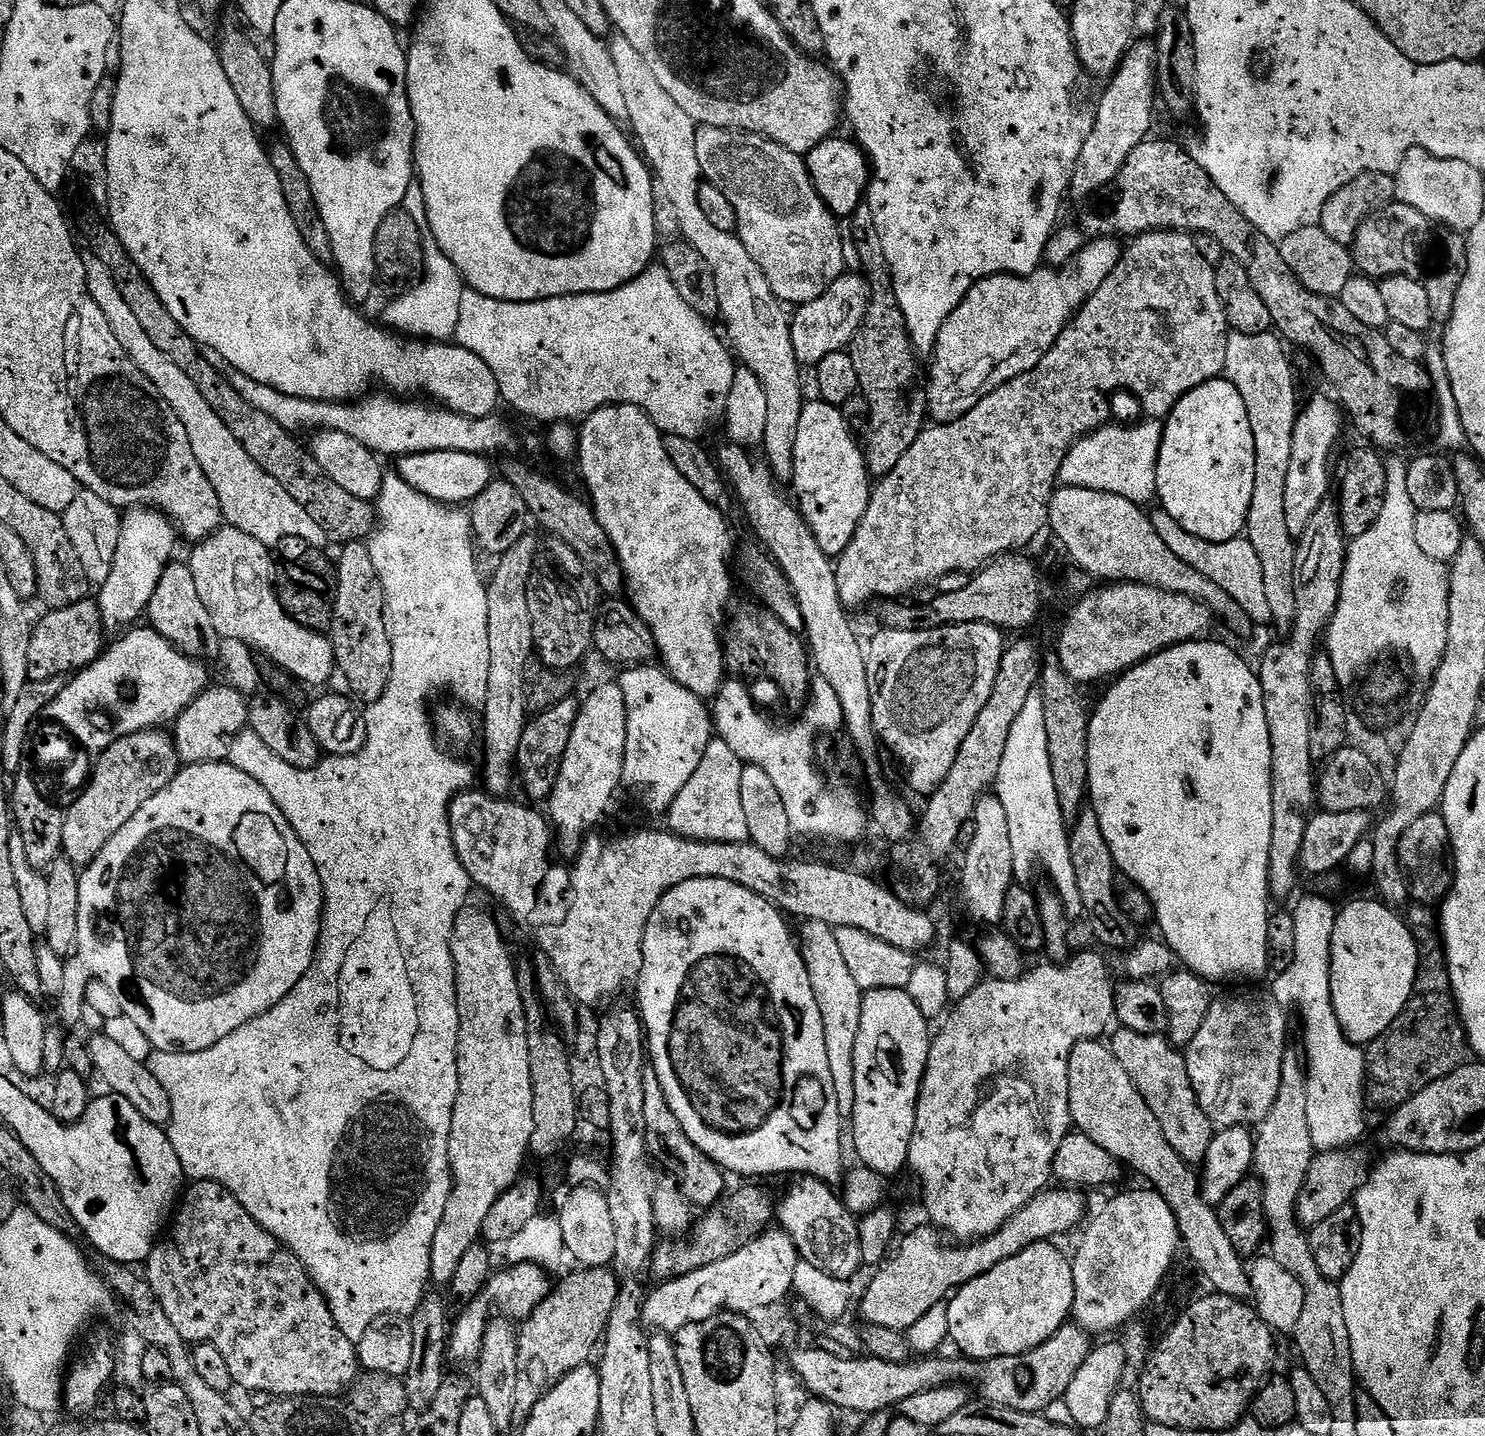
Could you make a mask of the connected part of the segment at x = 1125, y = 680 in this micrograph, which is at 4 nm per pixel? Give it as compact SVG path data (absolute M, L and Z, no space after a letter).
M1201 638L1199 640L1189 640L1187 644L1173 644L1172 647L1164 649L1163 652L1156 653L1155 656L1149 656L1141 664L1136 664L1129 668L1119 678L1111 681L1112 689L1105 694L1100 700L1100 705L1090 712L1088 722L1089 732L1089 766L1088 766L1088 788L1087 795L1090 797L1090 806L1098 814L1098 826L1102 826L1102 838L1110 846L1110 854L1114 858L1117 869L1123 875L1126 875L1134 881L1139 887L1146 892L1147 898L1153 904L1155 912L1154 924L1160 927L1159 935L1163 943L1167 944L1168 949L1172 952L1177 961L1180 960L1187 971L1198 974L1202 979L1209 982L1216 980L1256 980L1264 971L1269 971L1267 960L1267 924L1270 917L1268 910L1268 900L1270 893L1268 891L1268 867L1270 866L1270 838L1272 837L1272 747L1270 746L1270 726L1266 722L1266 706L1264 705L1264 691L1260 685L1260 677L1257 669L1252 668L1235 652L1232 648L1227 648L1224 644L1215 644L1212 638Z

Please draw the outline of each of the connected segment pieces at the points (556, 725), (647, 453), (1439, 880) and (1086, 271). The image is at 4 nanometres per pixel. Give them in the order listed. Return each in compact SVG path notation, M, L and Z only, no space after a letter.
M569 698L550 706L550 710L535 713L529 719L516 755L518 780L519 783L524 783L524 792L529 796L527 797L529 801L544 802L552 795L558 782L558 774L562 770L562 758L566 754L566 746L570 743L570 734L574 734L574 722L580 713L580 706L579 699Z
M608 404L584 417L578 435L580 472L592 495L591 506L618 554L627 591L632 591L632 609L646 626L650 626L650 634L654 634L659 663L668 667L667 675L671 679L686 686L694 695L715 697L726 682L722 625L732 600L732 580L734 584L734 572L730 567L734 547L732 532L728 529L729 517L710 506L710 502L678 474L674 462L670 462L670 454L666 454L664 436L641 408Z
M1432 811L1420 817L1402 834L1397 848L1401 872L1408 884L1409 897L1417 904L1436 906L1452 889L1454 865L1452 863L1452 839L1446 830L1446 822L1439 811Z
M1096 238L1085 243L1081 252L1069 264L1041 266L1029 276L1001 274L978 281L968 291L966 298L962 298L954 314L946 318L936 339L934 355L931 357L932 389L928 392L927 415L937 424L954 422L974 410L974 406L982 402L987 392L998 390L998 386L1010 382L1020 372L1034 370L1044 355L1056 345L1064 327L1096 293L1098 286L1106 282L1114 266L1118 266L1121 255L1122 244L1119 239Z

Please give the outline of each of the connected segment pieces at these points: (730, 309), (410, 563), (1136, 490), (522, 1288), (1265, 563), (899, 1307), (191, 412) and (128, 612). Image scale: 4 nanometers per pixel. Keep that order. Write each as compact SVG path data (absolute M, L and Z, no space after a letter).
M619 34L613 35L608 49L610 54L614 54L614 62L618 65L618 78L622 91L626 94L627 123L632 124L630 130L635 143L650 165L663 199L664 196L668 199L668 204L676 215L676 224L684 235L681 237L687 244L694 246L702 258L706 258L706 266L710 266L714 274L714 286L718 286L720 316L728 327L727 339L731 351L735 359L750 369L758 382L762 382L762 390L766 390L763 459L777 481L791 481L794 474L794 438L798 422L802 419L806 397L804 384L800 381L802 365L796 361L794 354L789 313L784 313L785 305L774 294L770 282L766 282L766 274L762 274L758 262L746 254L746 246L742 246L739 236L735 232L716 229L706 219L702 206L698 206L702 177L696 149L696 121L690 118L690 114L686 114L686 110L682 110L682 106L678 106L678 102L674 102L674 98L670 98L670 94L666 94L665 88L654 75L654 70L646 66L642 54L630 46L628 39Z
M395 474L385 475L380 498L375 501L374 507L378 513L378 527L367 541L367 546L384 587L388 632L393 644L393 666L384 696L367 705L364 712L364 721L368 725L362 750L349 756L328 756L312 768L295 768L290 766L290 762L282 762L282 758L278 758L278 754L274 754L274 750L270 750L270 746L258 738L258 734L245 730L234 738L227 758L227 763L242 770L242 774L250 774L250 778L254 778L254 782L258 782L258 786L270 794L278 810L286 814L294 834L298 834L318 870L324 891L324 916L320 919L320 943L316 946L316 959L298 986L294 986L294 990L290 990L290 994L286 994L278 1006L246 1022L246 1026L238 1026L234 1034L226 1034L226 1038L210 1046L210 1050L194 1054L153 1051L147 1060L154 1078L162 1082L162 1090L170 1094L172 1116L168 1119L166 1131L174 1146L174 1154L178 1154L178 1162L182 1162L185 1177L192 1182L213 1180L226 1186L226 1190L230 1190L230 1194L234 1194L234 1198L246 1206L254 1222L261 1224L300 1259L308 1277L315 1282L324 1295L324 1301L330 1306L330 1314L334 1314L338 1330L342 1330L342 1334L346 1334L346 1338L353 1342L363 1338L374 1318L382 1318L386 1314L411 1317L422 1302L432 1274L430 1246L434 1242L434 1233L438 1231L438 1222L442 1222L452 1189L448 1143L454 1102L458 1098L460 1041L452 935L454 922L469 903L468 895L474 892L474 885L454 850L448 808L455 796L469 791L473 784L471 766L464 760L455 760L451 751L443 752L439 748L441 745L430 719L430 708L428 712L428 699L432 691L440 692L445 688L457 696L453 697L461 705L480 706L486 698L486 686L490 682L488 585L485 577L480 577L480 568L476 565L478 552L474 547L471 515L456 506L434 503L430 498L418 494L418 490L406 486L406 482Z
M1145 419L1135 427L1124 427L1122 424L1112 422L1094 432L1089 432L1087 436L1080 437L1066 454L1060 467L1059 483L1065 488L1085 488L1106 494L1118 494L1118 498L1126 498L1135 504L1148 506L1151 500L1153 503L1157 499L1156 471L1163 433L1163 419Z
M513 1264L504 1266L501 1272L500 1269L493 1271L488 1278L488 1283L484 1286L483 1298L478 1298L469 1308L465 1308L455 1317L446 1345L447 1359L449 1361L457 1360L460 1364L469 1363L469 1365L478 1360L483 1334L487 1330L490 1319L488 1304L484 1301L485 1298L496 1306L496 1312L501 1317L505 1317L512 1322L522 1322L548 1297L550 1291L548 1276L547 1271L534 1267L532 1264Z
M1275 331L1263 332L1262 334L1232 332L1226 342L1226 366L1223 375L1232 383L1234 390L1238 390L1238 394L1242 394L1242 402L1246 402L1246 415L1250 417L1250 430L1254 430L1254 498L1250 498L1246 539L1250 542L1250 546L1254 546L1254 551L1258 554L1258 562L1262 562L1262 582L1266 586L1266 602L1268 603L1268 615L1271 623L1276 624L1282 629L1282 632L1286 632L1291 629L1294 622L1294 566L1296 565L1297 545L1297 541L1286 530L1286 473L1290 471L1290 449L1294 447L1294 426L1298 415L1298 403L1296 404L1296 376L1292 373L1292 364L1288 361L1288 356L1284 353L1283 347L1285 348L1285 345Z
M1072 1186L1049 1187L1039 1192L1029 1204L1022 1206L1022 1210L1018 1210L1018 1214L1014 1214L1014 1218L1007 1220L1001 1228L994 1230L994 1234L984 1236L980 1240L961 1243L959 1246L952 1246L956 1248L943 1248L940 1245L941 1233L932 1226L916 1228L912 1233L907 1233L902 1242L901 1253L889 1259L879 1269L881 1272L869 1282L864 1297L861 1300L859 1297L858 1308L860 1304L860 1312L864 1315L863 1323L886 1326L895 1332L907 1333L908 1328L912 1327L918 1318L929 1313L937 1304L947 1301L955 1289L974 1282L974 1278L982 1278L982 1274L994 1270L998 1262L1006 1262L1006 1258L1014 1258L1014 1254L1022 1254L1022 1250L1035 1244L1055 1241L1057 1239L1055 1236L1070 1231L1084 1216L1084 1196L1083 1191Z
M90 250L85 251L83 257L88 275L88 293L94 302L98 302L102 314L106 314L110 330L114 330L114 338L118 338L122 350L126 350L130 362L134 362L134 366L138 366L138 370L142 370L142 374L154 382L158 394L170 402L174 414L178 414L182 426L186 426L194 458L198 458L198 466L202 466L206 478L210 478L210 486L214 486L214 494L218 494L225 521L231 527L242 530L242 534L258 538L258 542L262 542L269 550L275 549L275 544L283 540L292 539L305 540L308 543L305 545L316 550L323 549L323 544L327 545L329 538L322 526L318 526L318 522L314 522L314 518L310 518L310 514L306 514L306 510L302 510L302 506L298 506L298 502L294 502L294 498L290 498L290 494L286 494L286 490L282 490L282 486L274 482L274 478L270 478L270 474L266 474L266 470L262 470L262 466L258 466L258 462L254 462L246 450L242 450L242 442L238 442L238 438L230 434L226 422L214 414L210 402L206 402L206 398L202 398L198 392L198 386L194 386L194 382L190 382L190 378L186 378L186 374L182 374L182 370L178 370L178 366L174 366L174 362L170 362L170 358L166 358L166 354L162 354L162 350L150 342L149 335L142 330L138 317L122 298L102 258Z
M145 506L123 513L118 554L114 554L110 578L106 578L106 582L98 588L100 616L104 620L105 629L123 629L135 625L139 621L136 619L139 616L141 619L147 613L150 598L154 598L154 590L158 590L158 578L162 578L169 564L173 563L176 540L178 541L178 529L163 512Z

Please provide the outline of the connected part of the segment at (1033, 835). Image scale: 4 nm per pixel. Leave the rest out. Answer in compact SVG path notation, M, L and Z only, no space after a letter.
M1038 690L1026 698L1026 706L1022 706L1014 726L1010 726L1010 738L1006 738L1006 754L1002 754L1002 766L998 766L994 795L998 802L1002 802L1010 825L1010 847L1014 853L1013 877L1017 881L1028 882L1032 871L1040 867L1052 879L1051 887L1064 904L1065 913L1072 918L1083 917L1082 894L1078 894L1078 878L1074 874L1072 851L1068 845L1070 830L1054 790L1043 698Z

